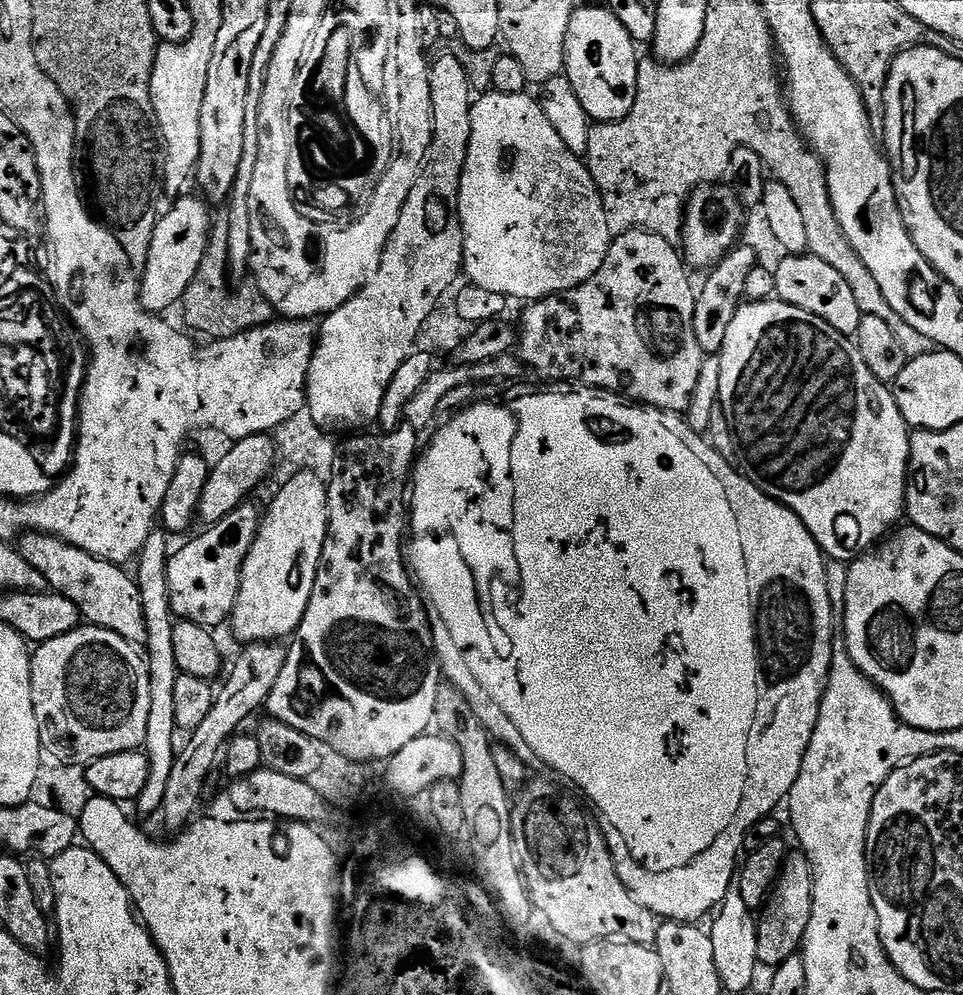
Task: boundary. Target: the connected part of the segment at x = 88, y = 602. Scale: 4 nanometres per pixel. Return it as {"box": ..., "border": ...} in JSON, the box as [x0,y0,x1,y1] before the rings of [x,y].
{"box":[18,534,147,646],"border":[[[24,534],[19,537],[18,551],[42,578],[46,578],[48,588],[57,592],[62,598],[70,598],[74,606],[78,606],[81,617],[89,625],[105,628],[126,642],[137,646],[147,645],[146,618],[142,610],[140,587],[131,575],[124,573],[119,564],[111,564],[94,554],[86,554],[86,550],[78,550],[78,546],[67,544],[57,536],[43,534]]]}

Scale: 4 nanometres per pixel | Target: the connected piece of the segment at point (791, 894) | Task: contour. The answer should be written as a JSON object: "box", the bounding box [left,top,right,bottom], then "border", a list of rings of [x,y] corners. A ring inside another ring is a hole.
{"box":[758,850,814,970],"border":[[[799,850],[789,851],[784,860],[784,868],[780,872],[780,879],[758,916],[758,961],[763,967],[765,964],[768,970],[775,970],[782,962],[786,962],[786,958],[801,951],[806,926],[810,926],[810,914],[813,910],[814,874],[808,855]]]}

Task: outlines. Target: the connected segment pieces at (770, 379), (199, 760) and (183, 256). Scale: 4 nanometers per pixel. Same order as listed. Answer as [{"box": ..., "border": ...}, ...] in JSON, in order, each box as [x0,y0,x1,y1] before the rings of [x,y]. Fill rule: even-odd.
[{"box":[718,299,910,562],"border":[[[782,299],[753,300],[741,303],[738,314],[734,314],[734,322],[730,322],[730,330],[726,334],[726,342],[718,353],[720,357],[720,405],[725,411],[726,421],[732,428],[739,449],[745,462],[743,473],[770,498],[774,498],[782,506],[786,506],[810,530],[810,534],[818,542],[825,557],[832,560],[851,562],[863,556],[873,546],[881,543],[893,531],[892,524],[899,525],[906,512],[906,493],[908,490],[908,455],[910,454],[910,429],[898,410],[891,387],[885,381],[874,378],[862,362],[860,349],[855,339],[843,336],[830,322],[802,310],[798,306],[790,306]]]},{"box":[160,642,287,834],"border":[[[254,642],[247,648],[235,662],[228,682],[222,690],[217,691],[217,698],[210,714],[205,721],[189,735],[188,744],[181,747],[177,753],[174,769],[166,786],[166,796],[161,804],[160,816],[164,818],[165,828],[178,834],[182,832],[195,817],[202,792],[208,776],[211,774],[217,760],[239,728],[250,716],[265,707],[270,691],[278,682],[278,677],[285,665],[287,649],[276,642]]]},{"box":[139,195,214,314],"border":[[[181,195],[173,204],[176,205],[169,212],[167,209],[156,223],[154,238],[150,242],[150,258],[146,258],[146,266],[139,277],[140,301],[144,311],[153,314],[168,314],[175,304],[177,307],[183,301],[190,282],[194,282],[194,274],[198,274],[198,266],[202,266],[202,254],[208,248],[208,238],[214,223],[213,217],[208,217],[209,205],[199,195]]]}]

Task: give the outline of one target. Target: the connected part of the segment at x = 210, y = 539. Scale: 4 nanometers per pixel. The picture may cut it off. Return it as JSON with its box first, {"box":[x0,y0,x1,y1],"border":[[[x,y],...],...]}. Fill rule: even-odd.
{"box":[168,502,261,630],"border":[[[245,502],[204,530],[208,532],[194,537],[185,548],[171,553],[168,585],[173,617],[193,620],[209,630],[216,630],[223,620],[225,623],[231,617],[240,589],[240,571],[246,562],[246,554],[250,554],[261,519],[261,509],[256,509],[252,502]]]}

